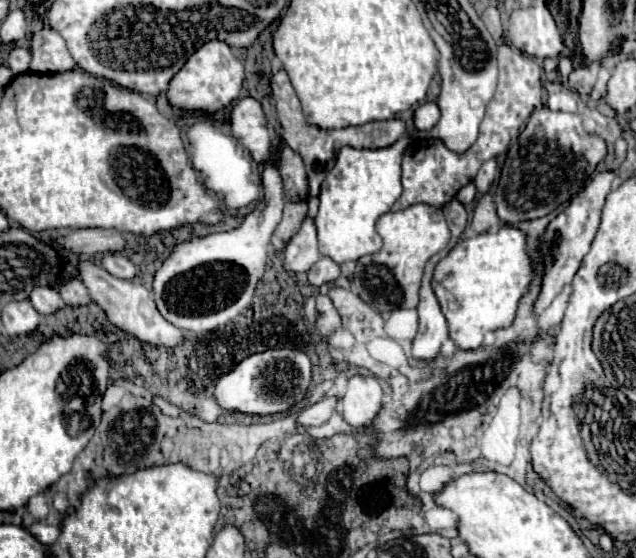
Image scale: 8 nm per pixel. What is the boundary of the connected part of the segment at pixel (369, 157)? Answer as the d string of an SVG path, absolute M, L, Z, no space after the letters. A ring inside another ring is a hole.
M403 136L387 148L357 150L345 146L337 152L335 166L321 184L319 212L315 216L319 252L323 256L343 264L381 250L383 242L375 230L375 222L381 214L389 212L395 200L401 196L401 156L409 142L411 138Z

